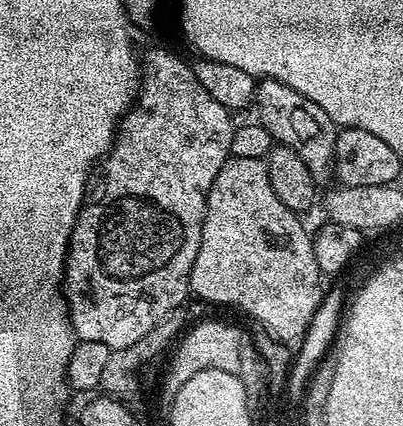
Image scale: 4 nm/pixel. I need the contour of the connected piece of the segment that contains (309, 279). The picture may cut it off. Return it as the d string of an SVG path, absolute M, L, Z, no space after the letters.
M233 156L216 173L206 202L206 216L200 237L200 249L190 274L190 290L210 303L223 303L226 307L239 307L258 322L257 326L273 339L287 345L301 340L313 314L322 301L324 276L316 265L314 240L311 232L302 228L299 216L280 202L280 197L268 181L265 158Z

